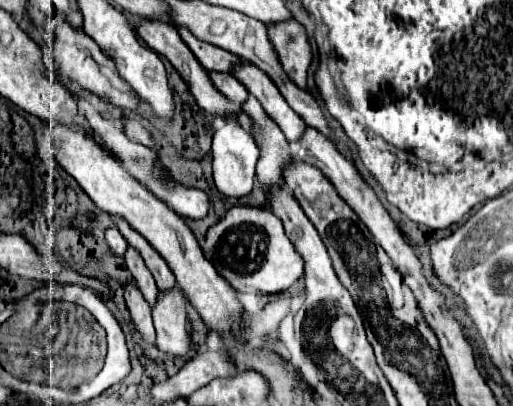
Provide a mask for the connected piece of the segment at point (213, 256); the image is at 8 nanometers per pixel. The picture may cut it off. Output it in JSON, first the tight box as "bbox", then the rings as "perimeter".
{"bbox":[201,207,303,295],"perimeter":[[[233,207],[227,215],[207,231],[205,243],[201,245],[203,255],[215,267],[219,275],[223,275],[231,287],[239,293],[255,293],[255,295],[275,295],[287,291],[301,275],[303,275],[303,259],[287,239],[283,231],[283,223],[269,211],[255,209],[255,207]]]}

